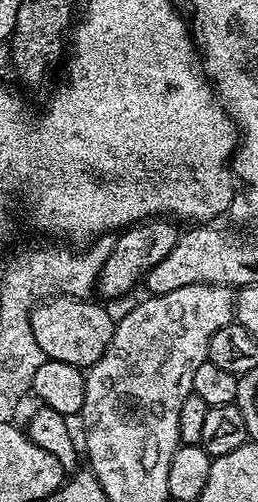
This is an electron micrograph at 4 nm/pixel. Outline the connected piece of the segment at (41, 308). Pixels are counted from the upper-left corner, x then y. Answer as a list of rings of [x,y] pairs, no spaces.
[[[59,295],[39,300],[31,309],[32,335],[36,335],[36,343],[40,343],[43,358],[72,363],[72,367],[86,371],[102,358],[104,351],[108,351],[116,322],[108,315],[105,304],[97,305],[88,300],[92,299],[83,299],[78,295]]]

